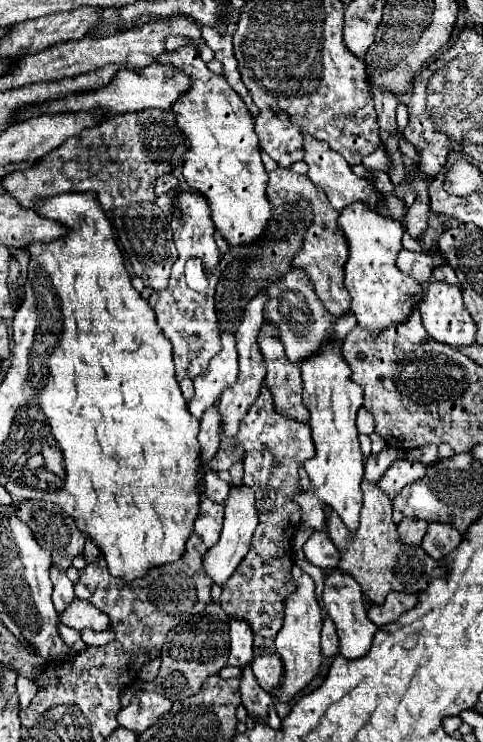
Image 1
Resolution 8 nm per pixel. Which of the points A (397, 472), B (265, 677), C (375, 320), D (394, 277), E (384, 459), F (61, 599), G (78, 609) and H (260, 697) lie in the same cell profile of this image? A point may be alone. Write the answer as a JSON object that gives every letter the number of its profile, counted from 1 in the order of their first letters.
{"A":1,"B":2,"C":3,"D":3,"E":4,"F":5,"G":6,"H":7}

